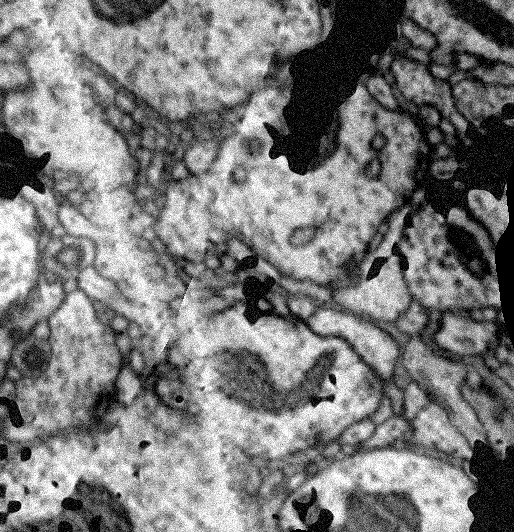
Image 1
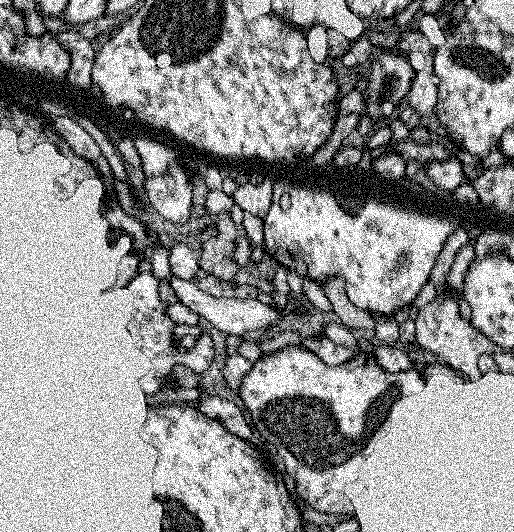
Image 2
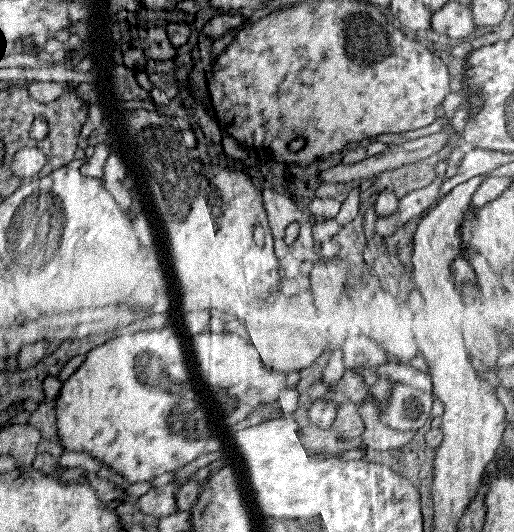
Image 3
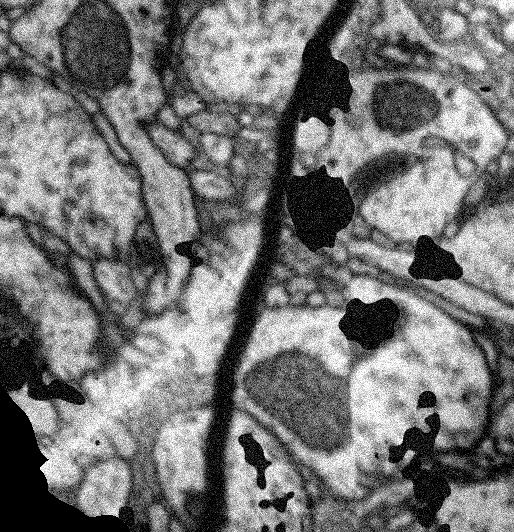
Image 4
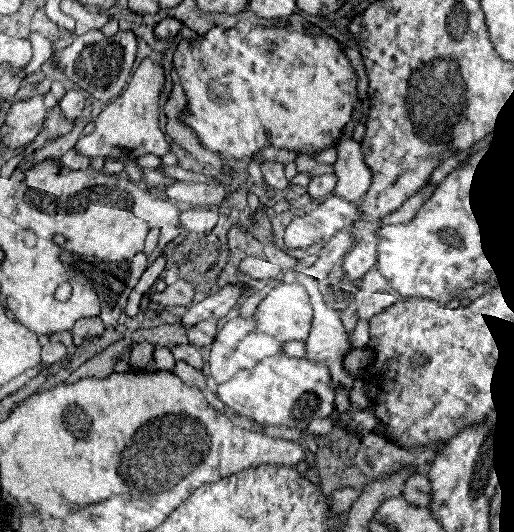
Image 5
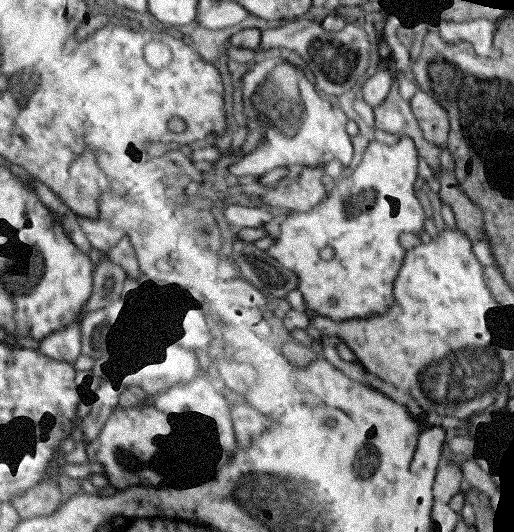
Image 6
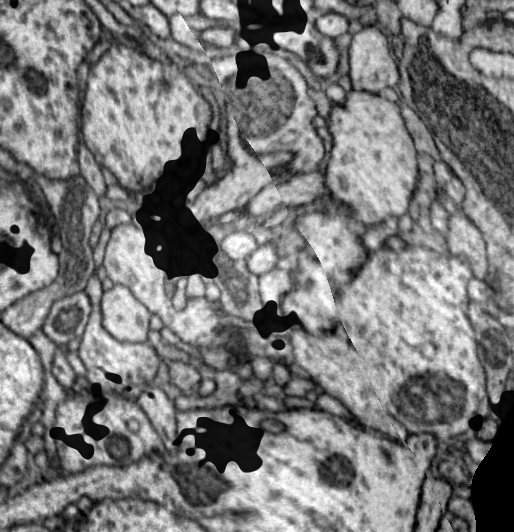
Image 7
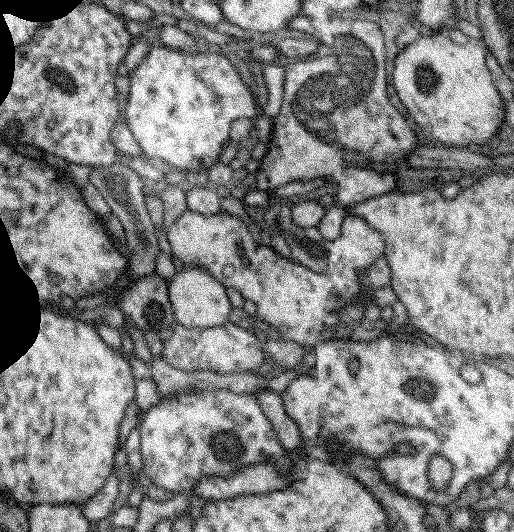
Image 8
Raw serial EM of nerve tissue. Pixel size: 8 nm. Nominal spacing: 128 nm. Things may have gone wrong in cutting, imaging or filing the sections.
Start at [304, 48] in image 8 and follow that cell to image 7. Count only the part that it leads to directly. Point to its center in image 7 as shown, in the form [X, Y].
[320, 51]

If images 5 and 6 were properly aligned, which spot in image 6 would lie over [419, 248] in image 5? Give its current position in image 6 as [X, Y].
[55, 281]

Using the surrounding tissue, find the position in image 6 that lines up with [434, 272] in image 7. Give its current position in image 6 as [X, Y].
[445, 250]

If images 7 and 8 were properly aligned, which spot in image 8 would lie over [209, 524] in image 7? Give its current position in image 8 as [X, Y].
[329, 458]

